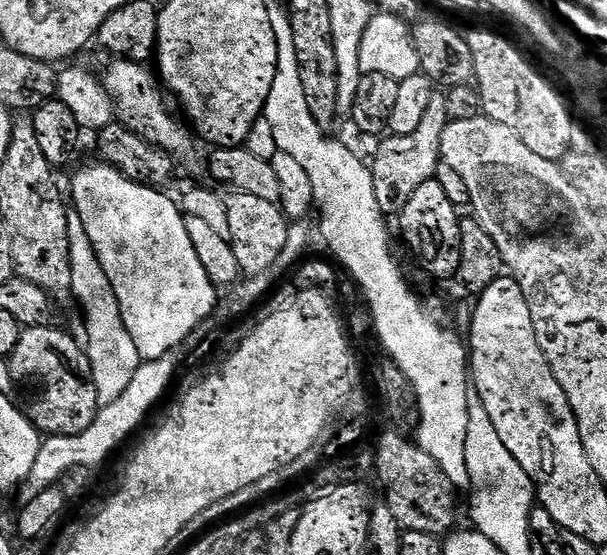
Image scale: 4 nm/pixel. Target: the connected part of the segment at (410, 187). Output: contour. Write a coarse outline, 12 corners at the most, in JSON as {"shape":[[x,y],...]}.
{"shape":[[433,92],[411,135],[385,136],[370,161],[374,199],[399,215],[433,180],[449,123]]}

